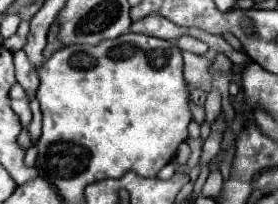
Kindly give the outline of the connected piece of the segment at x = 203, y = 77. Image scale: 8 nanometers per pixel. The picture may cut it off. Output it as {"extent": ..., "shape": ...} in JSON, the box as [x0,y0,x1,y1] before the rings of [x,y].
{"extent":[183,49,216,93],"shape":[[[209,49],[204,55],[184,51],[183,74],[186,83],[190,86],[201,88],[206,93],[211,90],[212,77],[209,75],[209,68],[216,57],[216,51]]]}

